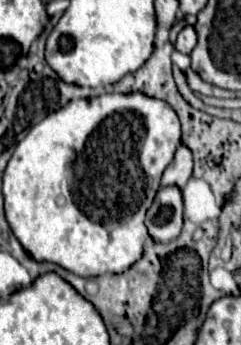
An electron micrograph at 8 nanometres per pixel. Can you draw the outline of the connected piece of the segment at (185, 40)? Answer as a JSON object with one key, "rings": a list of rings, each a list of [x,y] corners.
{"rings":[[[186,25],[180,33],[178,33],[178,39],[176,39],[176,51],[180,53],[190,53],[194,47],[196,47],[196,31],[192,25]]]}

